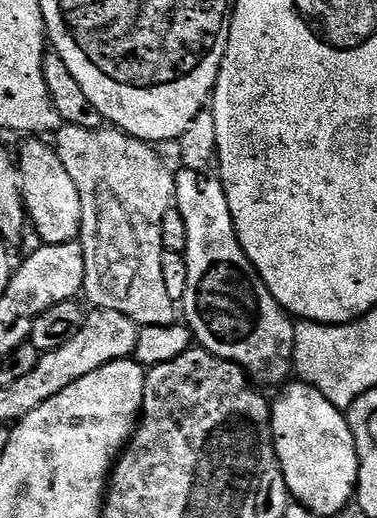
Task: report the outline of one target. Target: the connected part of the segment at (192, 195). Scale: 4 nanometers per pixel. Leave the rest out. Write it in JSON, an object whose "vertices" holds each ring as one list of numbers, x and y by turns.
{"vertices":[[184,168,181,171,181,174,175,175,174,206,179,210,182,220,186,220,188,239,183,256,188,269,188,279,194,284,199,282,204,273,214,270,219,263,241,266,241,270,248,269,249,260,236,235,234,220,230,216,230,204,226,204,226,192,219,177,215,173,208,174,207,169]]}

